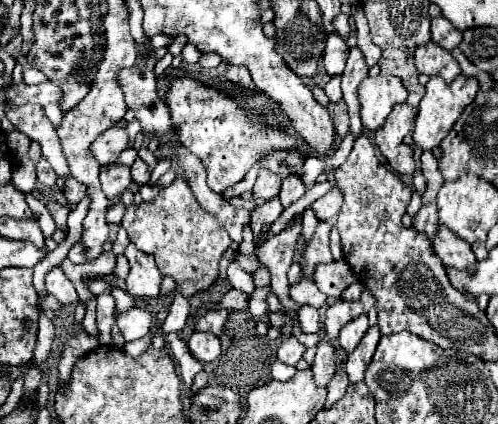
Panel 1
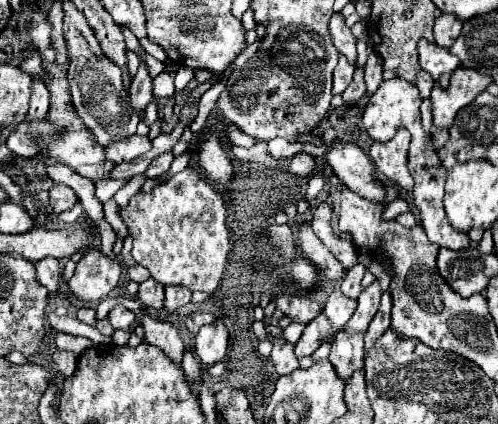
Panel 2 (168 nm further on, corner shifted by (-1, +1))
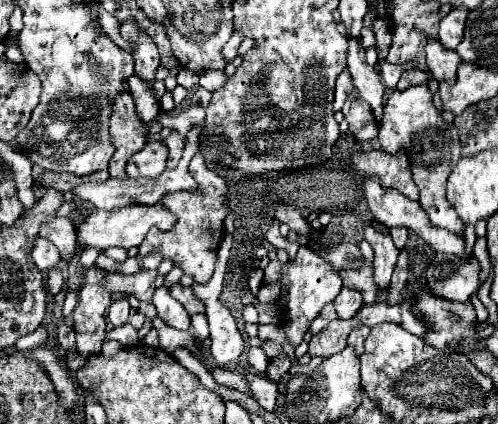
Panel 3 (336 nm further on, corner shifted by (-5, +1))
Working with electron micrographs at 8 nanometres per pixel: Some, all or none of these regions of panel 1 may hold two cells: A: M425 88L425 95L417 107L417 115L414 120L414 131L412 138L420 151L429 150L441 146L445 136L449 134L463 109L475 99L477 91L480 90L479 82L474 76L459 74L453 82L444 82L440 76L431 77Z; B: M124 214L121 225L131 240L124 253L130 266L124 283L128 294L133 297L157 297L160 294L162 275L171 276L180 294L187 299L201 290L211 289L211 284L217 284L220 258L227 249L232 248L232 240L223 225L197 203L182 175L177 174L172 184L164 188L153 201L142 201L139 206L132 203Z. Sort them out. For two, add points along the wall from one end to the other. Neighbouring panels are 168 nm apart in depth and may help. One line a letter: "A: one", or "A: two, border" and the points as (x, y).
A: one
B: two, border (130, 242), (139, 249), (148, 252), (162, 274)

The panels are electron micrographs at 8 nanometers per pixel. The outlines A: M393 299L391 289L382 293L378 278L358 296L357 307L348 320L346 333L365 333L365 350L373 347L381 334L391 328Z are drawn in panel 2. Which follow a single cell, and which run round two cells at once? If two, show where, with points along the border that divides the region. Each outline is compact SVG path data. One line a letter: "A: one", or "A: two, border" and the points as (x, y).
A: two, border (382, 293), (376, 312), (367, 324), (365, 332)

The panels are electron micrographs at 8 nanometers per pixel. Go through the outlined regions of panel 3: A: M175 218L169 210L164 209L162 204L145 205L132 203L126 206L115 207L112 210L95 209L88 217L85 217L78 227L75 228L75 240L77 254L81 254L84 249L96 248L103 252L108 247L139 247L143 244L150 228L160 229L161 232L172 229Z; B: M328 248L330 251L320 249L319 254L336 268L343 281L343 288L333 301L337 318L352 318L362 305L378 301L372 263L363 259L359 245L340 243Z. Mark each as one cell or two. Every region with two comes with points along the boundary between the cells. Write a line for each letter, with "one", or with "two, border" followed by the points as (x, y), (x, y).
A: one
B: two, border (343, 287), (346, 286), (357, 290), (365, 303)

